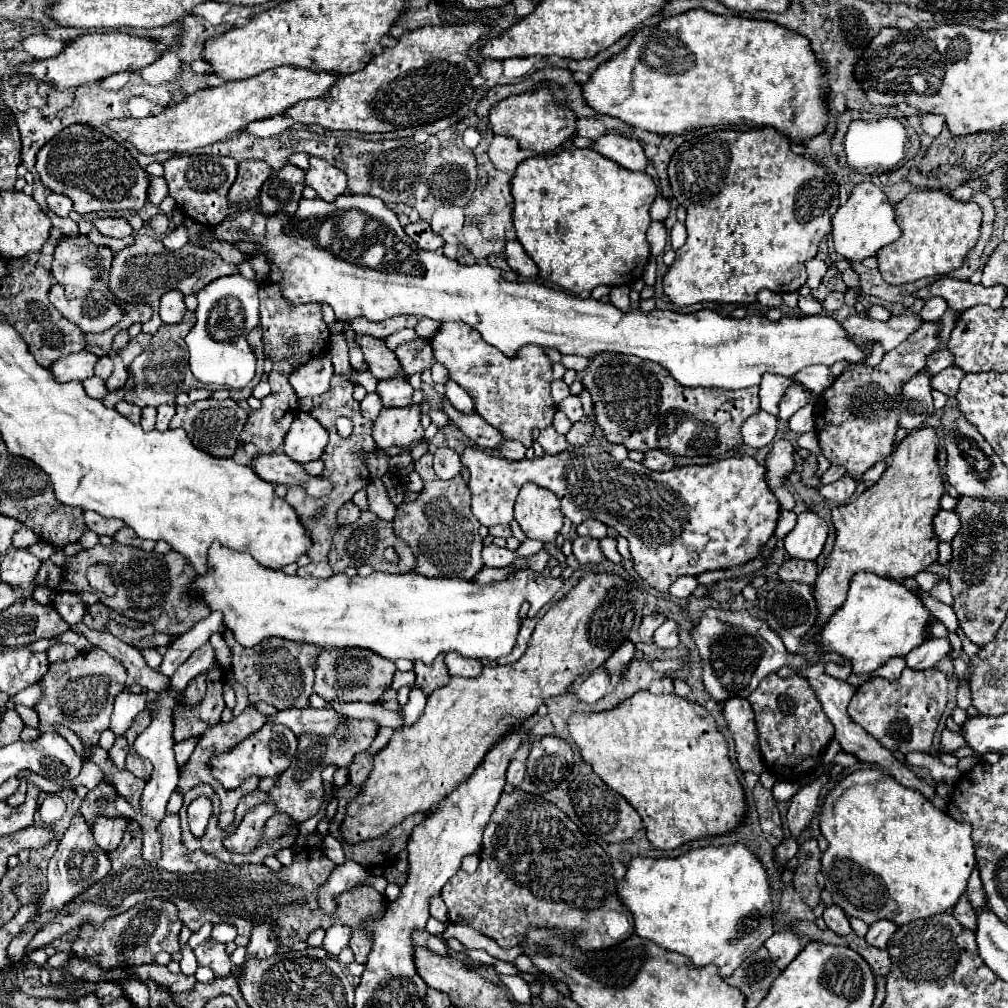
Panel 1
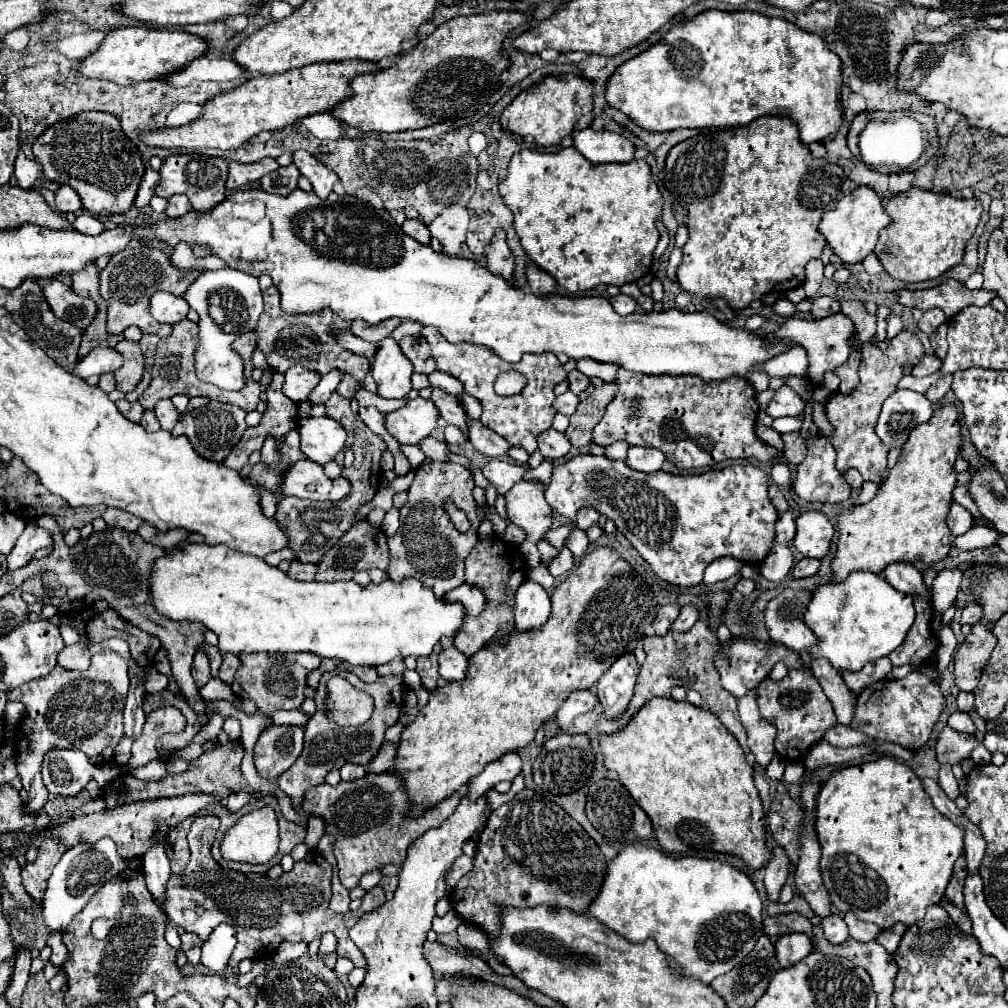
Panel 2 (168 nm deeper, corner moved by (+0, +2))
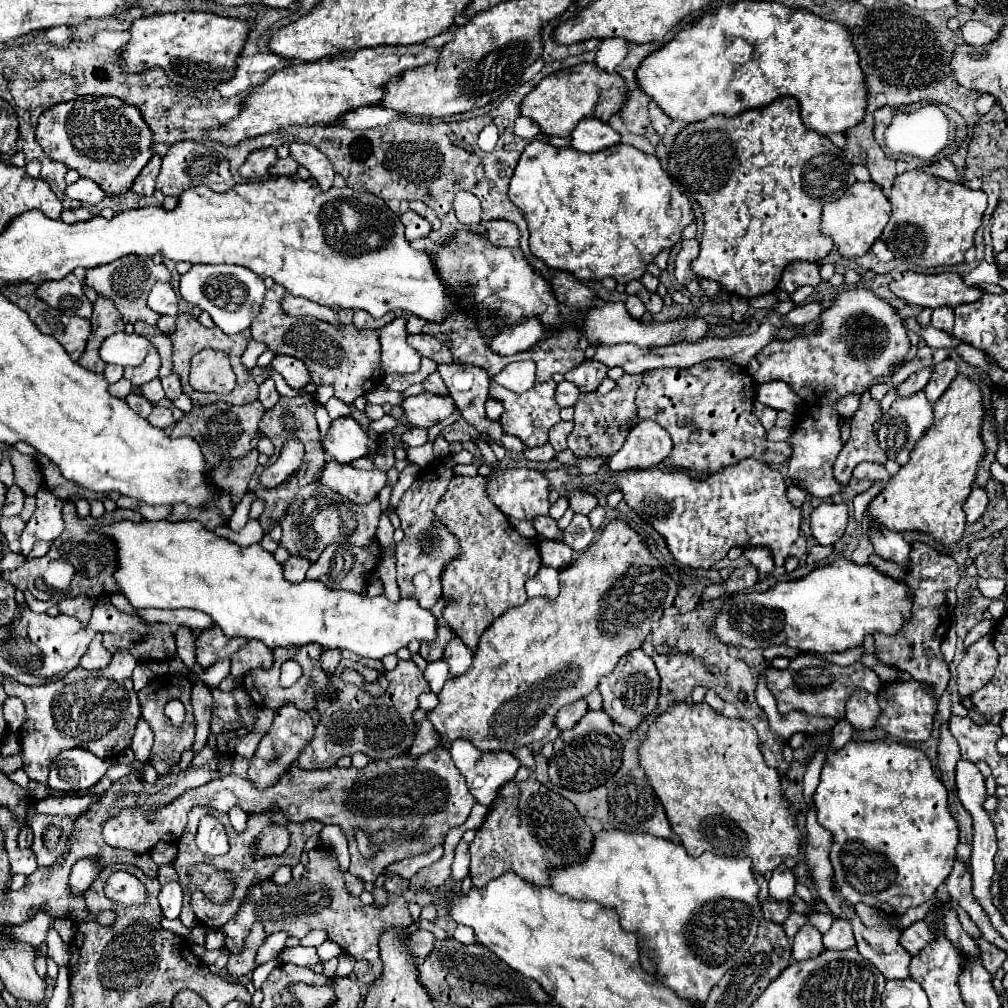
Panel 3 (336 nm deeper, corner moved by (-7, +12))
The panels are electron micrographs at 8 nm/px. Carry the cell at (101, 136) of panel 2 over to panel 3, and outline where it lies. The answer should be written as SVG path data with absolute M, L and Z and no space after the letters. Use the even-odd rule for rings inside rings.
M81 97L53 105L41 113L35 129L35 139L47 157L77 169L81 177L97 181L109 195L123 195L131 189L135 177L153 157L151 137L153 133L139 109L117 97Z

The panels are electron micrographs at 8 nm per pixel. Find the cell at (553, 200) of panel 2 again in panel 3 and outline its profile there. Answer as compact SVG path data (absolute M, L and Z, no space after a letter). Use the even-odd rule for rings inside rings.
M531 141L511 177L509 199L527 221L531 253L547 267L573 273L581 281L613 277L617 283L629 283L641 279L643 267L663 249L673 249L681 241L683 229L695 221L689 197L673 185L659 159L625 143L597 153L581 153Z

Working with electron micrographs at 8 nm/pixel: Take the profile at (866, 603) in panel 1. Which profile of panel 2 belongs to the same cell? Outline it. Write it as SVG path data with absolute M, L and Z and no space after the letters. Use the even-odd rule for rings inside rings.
M854 571L842 583L820 585L804 613L806 625L818 637L812 657L828 659L836 669L860 671L868 661L890 655L906 639L916 617L912 595L896 591L882 575Z

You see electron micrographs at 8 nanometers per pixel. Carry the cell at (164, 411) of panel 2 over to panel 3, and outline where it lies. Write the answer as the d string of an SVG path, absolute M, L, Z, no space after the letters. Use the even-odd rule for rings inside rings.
M171 373L171 375L163 377L161 383L163 383L163 389L165 389L169 401L173 401L173 399L177 399L181 395L181 379L179 379L177 373Z

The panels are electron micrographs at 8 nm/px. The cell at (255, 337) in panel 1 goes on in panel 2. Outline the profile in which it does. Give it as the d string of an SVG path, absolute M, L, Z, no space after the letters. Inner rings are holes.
M182 319L180 323L172 325L172 335L170 337L164 337L158 341L158 347L156 347L156 353L154 353L154 365L152 365L152 381L150 381L150 387L138 397L138 403L144 407L144 409L154 409L156 401L160 399L170 399L174 397L176 393L184 393L188 397L194 397L194 395L206 395L206 397L212 397L216 401L224 401L224 403L232 403L232 405L240 405L244 407L244 411L252 411L256 409L258 401L260 401L260 383L252 379L252 371L254 371L254 363L252 363L252 353L256 349L256 333L250 331L250 333L244 333L238 341L234 341L234 349L242 355L244 359L244 367L246 367L246 387L240 389L240 391L222 391L218 387L212 387L208 383L202 383L196 379L194 375L194 347L196 347L196 323L188 321L188 319Z

